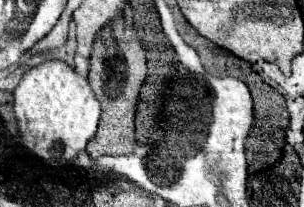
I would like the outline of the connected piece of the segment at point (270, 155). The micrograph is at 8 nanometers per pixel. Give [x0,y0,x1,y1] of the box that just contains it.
[240,66,288,170]

